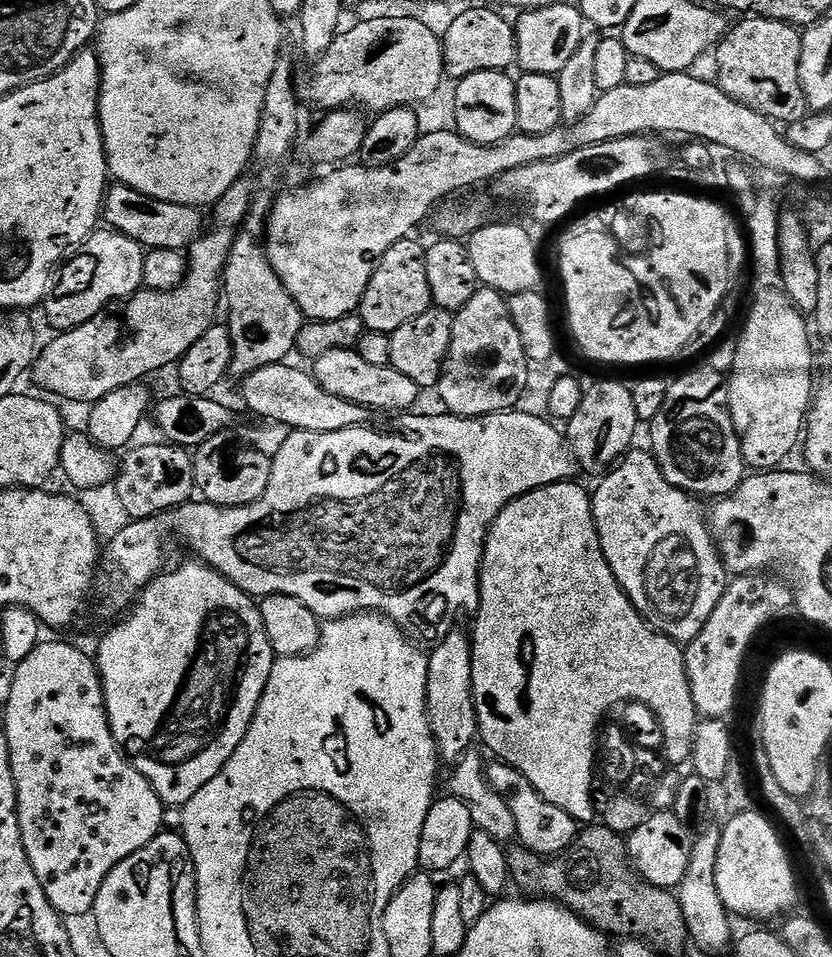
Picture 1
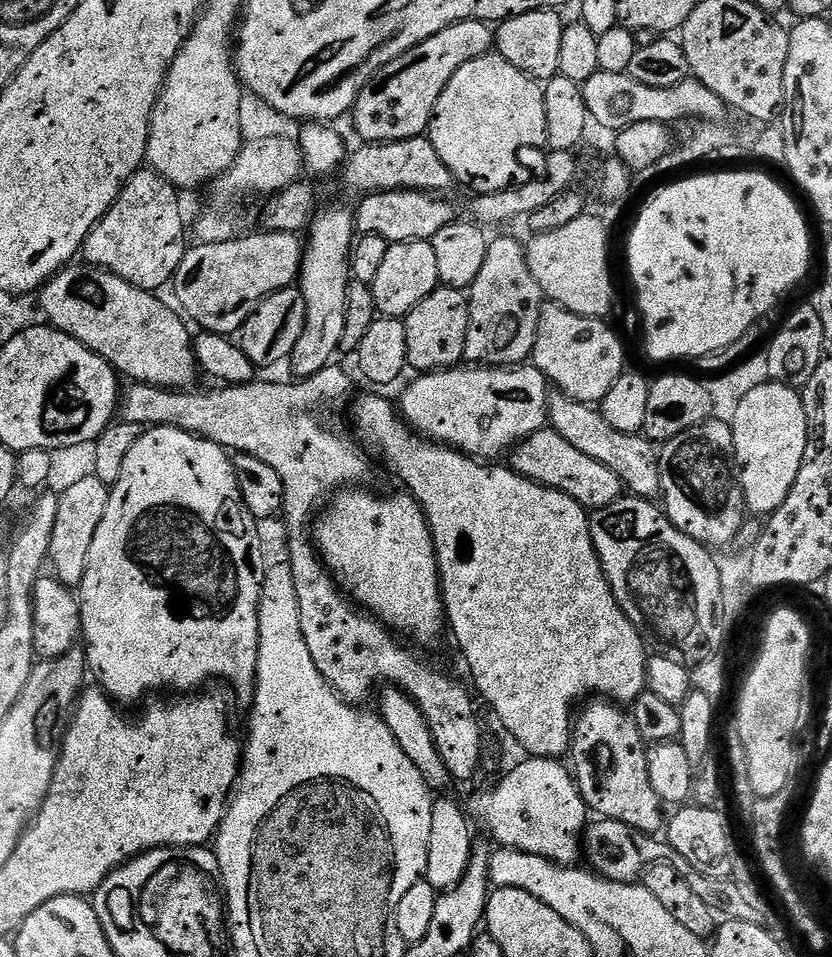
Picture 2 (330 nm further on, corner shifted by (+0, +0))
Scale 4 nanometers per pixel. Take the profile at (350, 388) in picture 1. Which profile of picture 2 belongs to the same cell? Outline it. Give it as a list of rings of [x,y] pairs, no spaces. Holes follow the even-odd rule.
[[[545,426],[530,434],[526,440],[521,440],[511,449],[511,456],[510,467],[513,472],[536,484],[544,484],[548,488],[557,488],[559,492],[570,494],[570,498],[589,510],[610,506],[610,502],[621,499],[626,492],[614,470],[602,466],[602,462],[594,462],[594,458],[582,454],[582,450],[570,446],[570,442],[566,442],[566,438],[562,438],[562,434],[558,434],[551,426]]]

